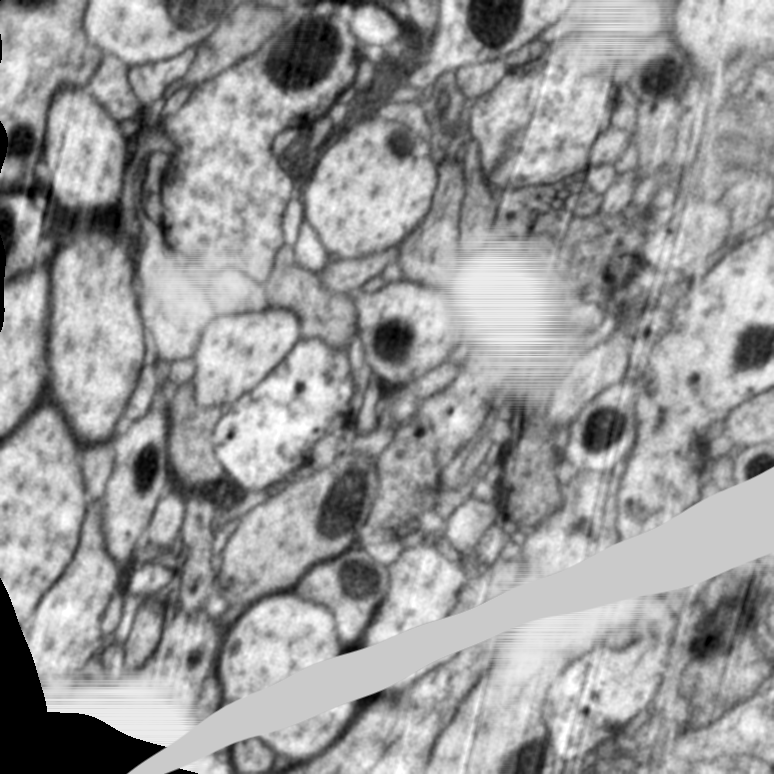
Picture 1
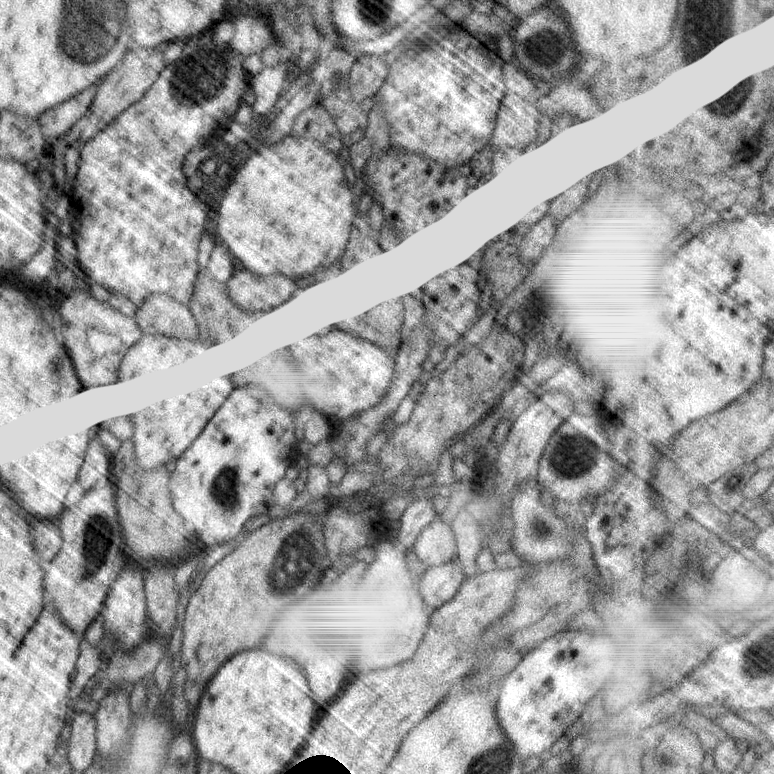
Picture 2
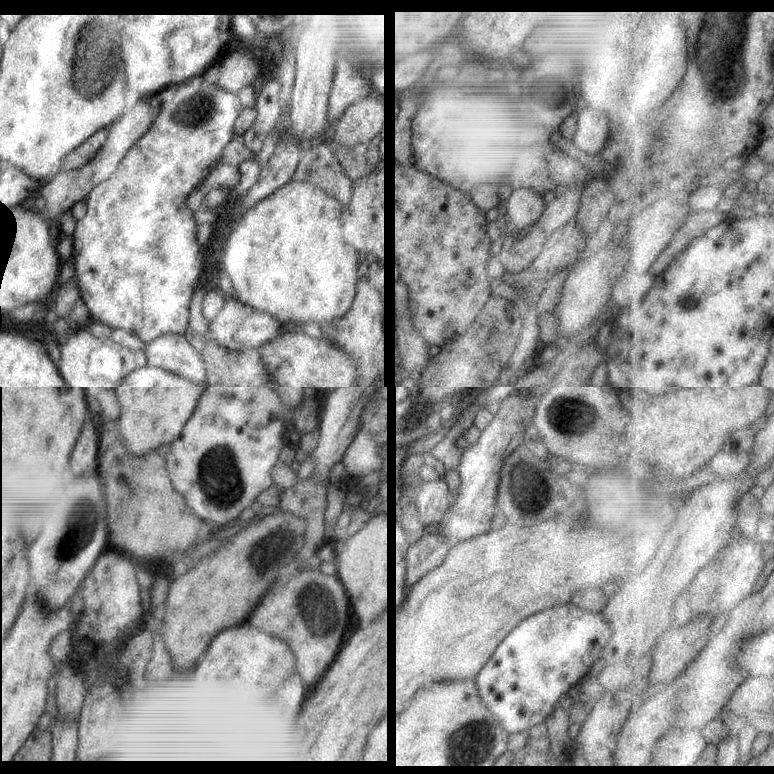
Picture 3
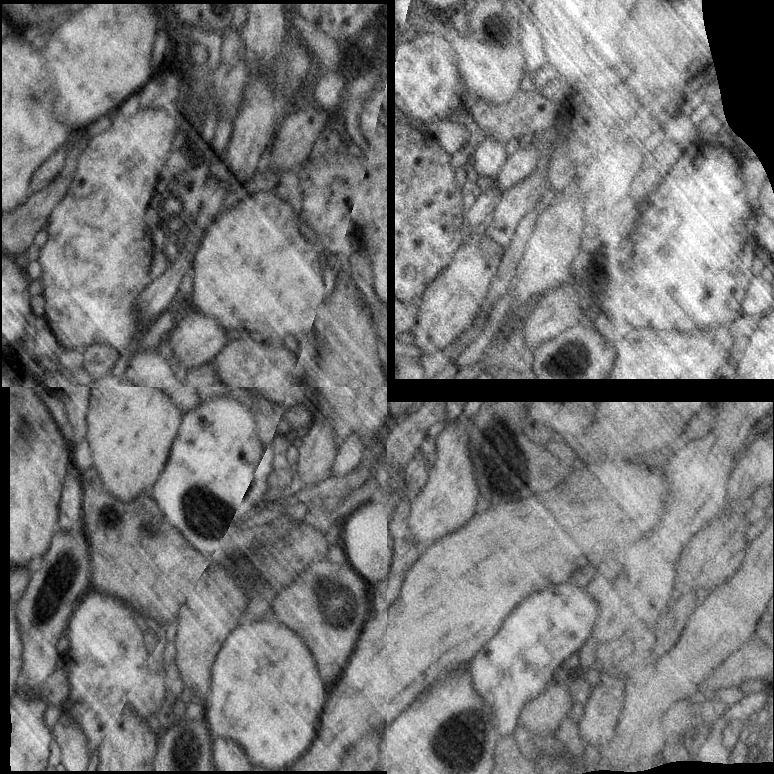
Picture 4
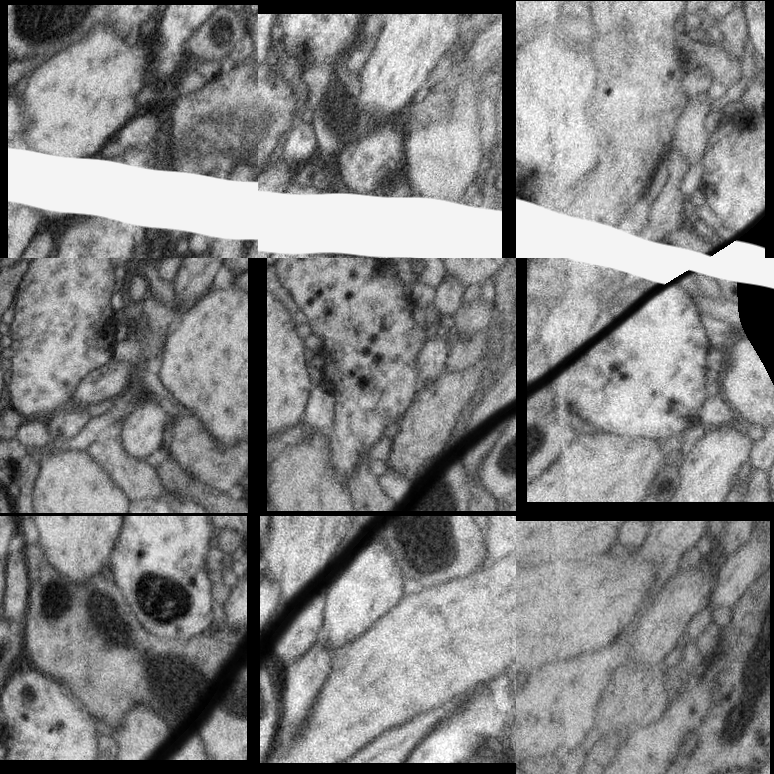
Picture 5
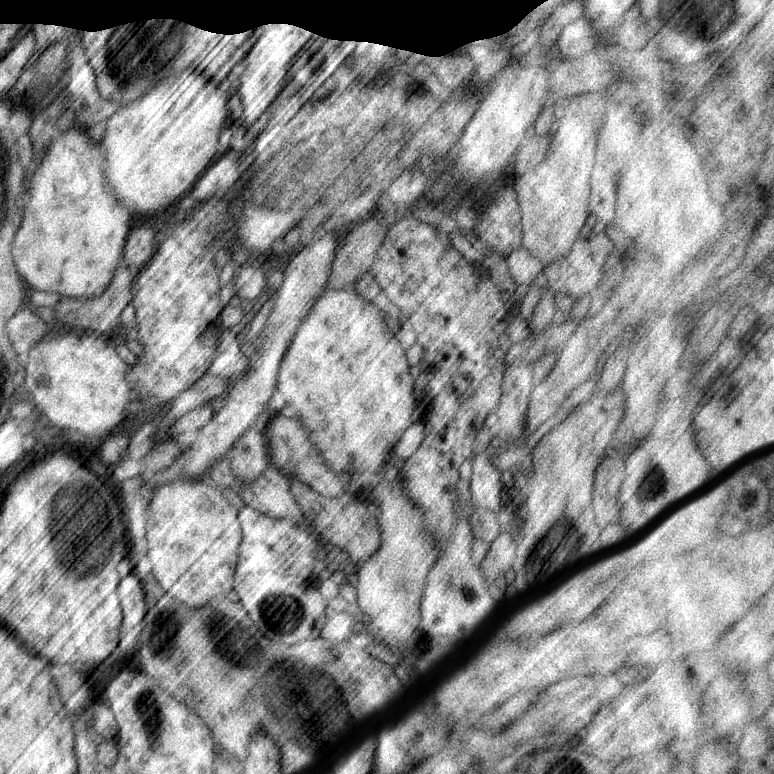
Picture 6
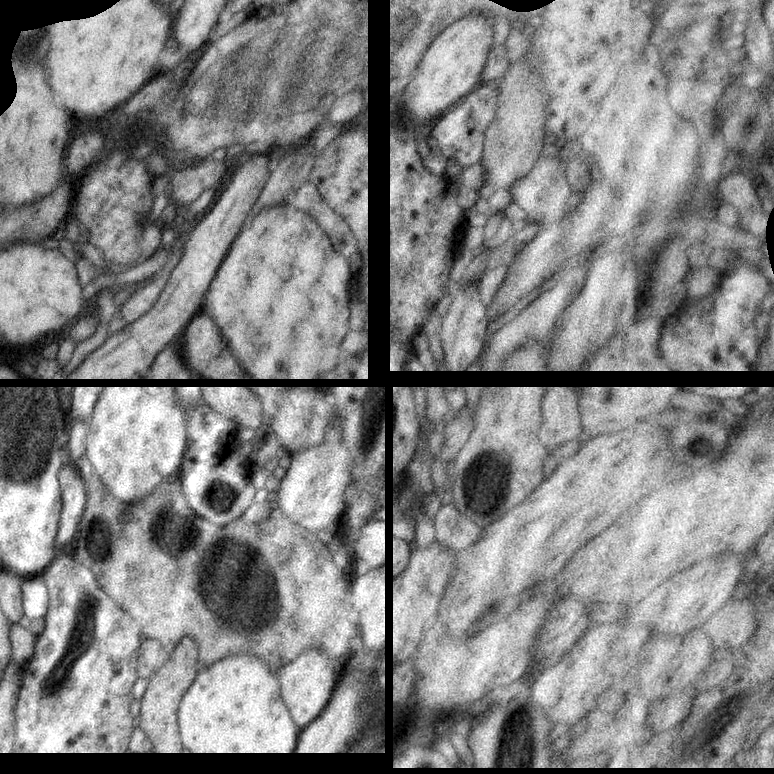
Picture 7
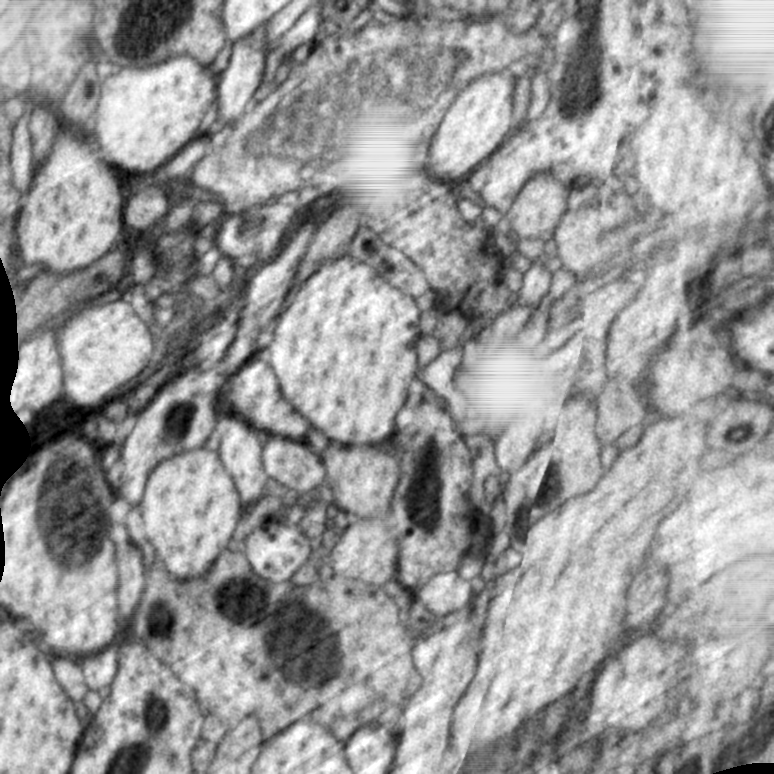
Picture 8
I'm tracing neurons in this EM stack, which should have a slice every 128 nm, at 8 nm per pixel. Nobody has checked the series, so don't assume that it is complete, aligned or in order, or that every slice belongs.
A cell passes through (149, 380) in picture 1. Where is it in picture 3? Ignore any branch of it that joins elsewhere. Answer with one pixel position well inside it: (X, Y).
(84, 461)

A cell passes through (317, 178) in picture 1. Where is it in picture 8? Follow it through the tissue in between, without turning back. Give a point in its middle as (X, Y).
(345, 352)

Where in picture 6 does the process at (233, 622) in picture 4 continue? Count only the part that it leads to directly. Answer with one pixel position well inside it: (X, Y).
(262, 773)

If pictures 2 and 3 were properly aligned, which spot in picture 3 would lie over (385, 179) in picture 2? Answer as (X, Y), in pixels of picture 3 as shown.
(403, 209)

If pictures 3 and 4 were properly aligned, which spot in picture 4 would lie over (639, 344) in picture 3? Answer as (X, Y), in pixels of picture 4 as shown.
(617, 269)

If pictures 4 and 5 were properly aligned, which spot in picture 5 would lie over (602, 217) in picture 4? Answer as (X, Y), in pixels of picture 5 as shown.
(573, 339)

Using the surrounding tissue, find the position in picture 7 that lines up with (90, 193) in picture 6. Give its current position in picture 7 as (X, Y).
(40, 90)

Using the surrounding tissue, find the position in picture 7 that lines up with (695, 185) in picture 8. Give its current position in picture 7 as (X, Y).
(646, 191)

